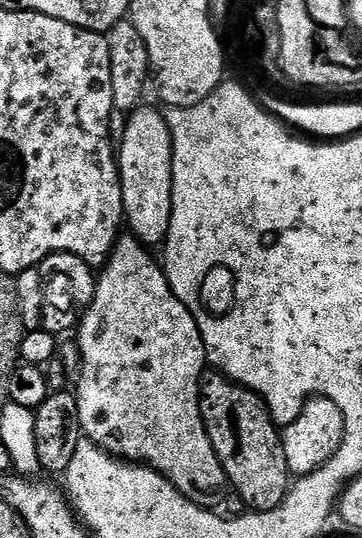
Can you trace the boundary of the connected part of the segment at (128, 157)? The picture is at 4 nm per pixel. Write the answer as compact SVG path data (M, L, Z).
M146 108L136 109L127 118L124 138L118 141L118 168L127 232L141 245L153 247L163 242L172 210L172 136L165 118Z

